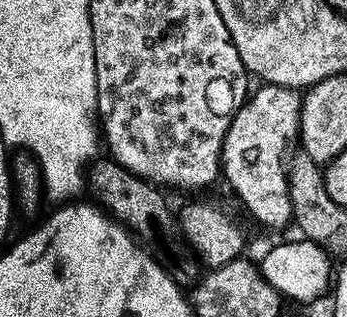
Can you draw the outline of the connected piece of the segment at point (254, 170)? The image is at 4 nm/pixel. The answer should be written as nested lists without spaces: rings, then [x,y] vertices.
[[[269,84],[259,85],[259,90],[253,91],[252,96],[247,97],[246,103],[239,108],[236,112],[236,116],[232,120],[232,124],[228,128],[228,136],[224,136],[224,144],[222,145],[222,169],[221,173],[224,175],[224,182],[231,186],[232,189],[238,193],[238,198],[255,214],[258,218],[263,218],[266,222],[271,222],[274,226],[290,226],[292,222],[292,211],[290,209],[290,192],[288,190],[288,184],[290,179],[288,177],[288,155],[291,153],[290,141],[299,137],[299,126],[301,124],[301,108],[303,95],[297,90],[289,90],[286,86],[271,86]]]

